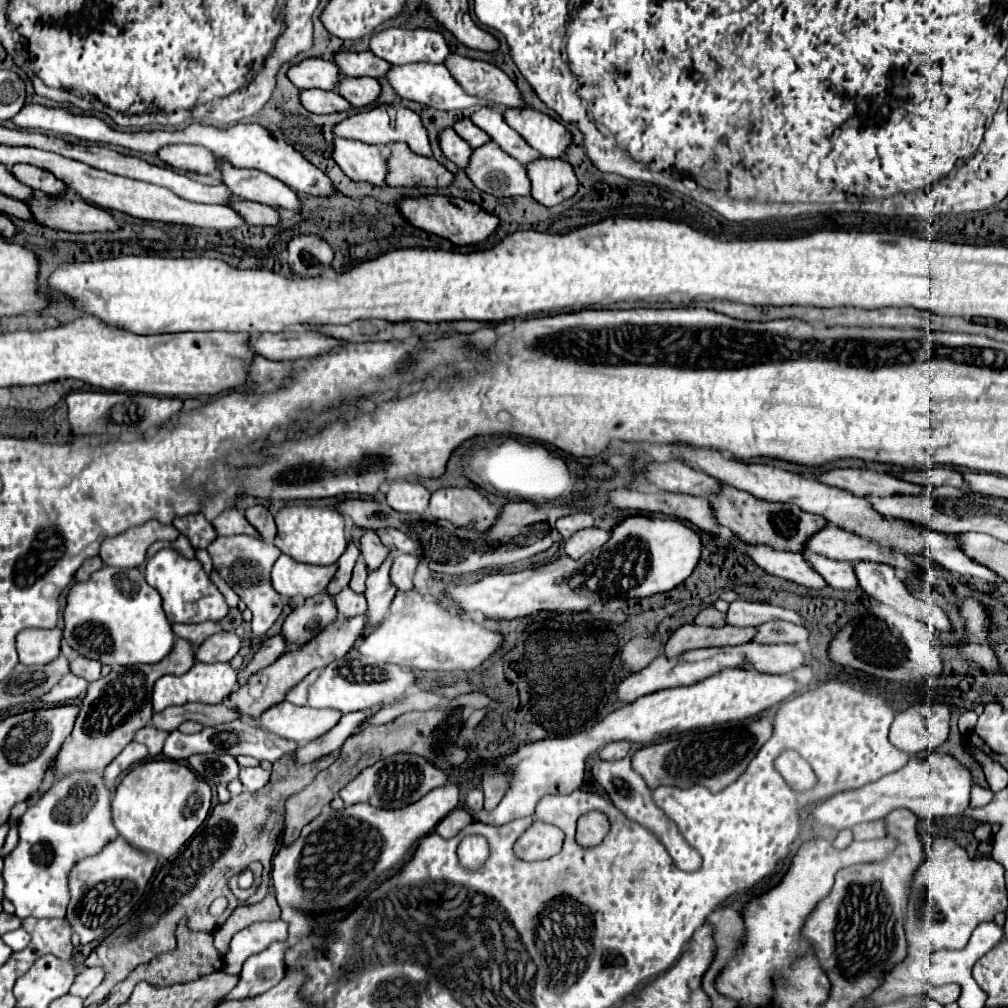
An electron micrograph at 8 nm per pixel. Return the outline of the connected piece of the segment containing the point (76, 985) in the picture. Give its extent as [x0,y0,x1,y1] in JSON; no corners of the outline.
[71,968,103,998]

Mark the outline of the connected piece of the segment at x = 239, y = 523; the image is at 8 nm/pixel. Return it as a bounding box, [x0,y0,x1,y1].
[215,508,261,538]

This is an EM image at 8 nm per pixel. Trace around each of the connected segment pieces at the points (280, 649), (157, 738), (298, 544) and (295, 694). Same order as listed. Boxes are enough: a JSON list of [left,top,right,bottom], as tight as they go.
[[237,634,285,684],[133,726,169,756],[275,506,347,566],[287,670,321,706]]

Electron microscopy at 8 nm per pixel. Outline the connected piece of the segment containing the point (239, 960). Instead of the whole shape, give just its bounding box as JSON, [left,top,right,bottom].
[223,918,287,974]

